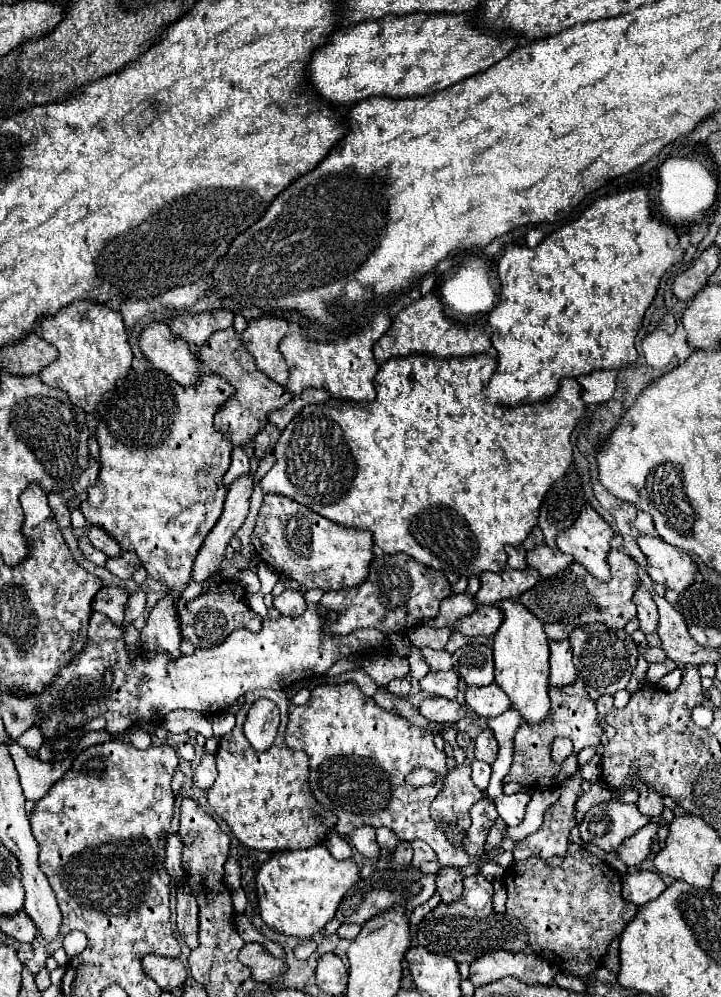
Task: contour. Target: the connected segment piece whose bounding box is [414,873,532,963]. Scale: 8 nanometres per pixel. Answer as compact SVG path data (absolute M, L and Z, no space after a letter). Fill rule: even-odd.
M480 873L464 879L464 891L458 901L440 903L422 919L422 923L418 923L414 929L414 941L416 945L422 945L438 955L452 957L456 963L472 963L492 949L520 951L526 955L532 953L526 939L526 929L514 917L496 915L492 911L492 883Z

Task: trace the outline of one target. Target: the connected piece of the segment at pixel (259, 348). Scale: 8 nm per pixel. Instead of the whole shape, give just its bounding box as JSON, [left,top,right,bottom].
[242,315,288,387]

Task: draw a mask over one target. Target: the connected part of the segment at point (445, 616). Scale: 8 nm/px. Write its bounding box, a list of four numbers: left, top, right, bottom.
[424,593,476,629]

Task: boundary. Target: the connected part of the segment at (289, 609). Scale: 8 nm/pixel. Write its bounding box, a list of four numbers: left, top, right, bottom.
[274,589,306,617]

